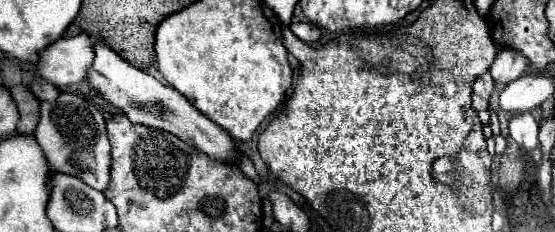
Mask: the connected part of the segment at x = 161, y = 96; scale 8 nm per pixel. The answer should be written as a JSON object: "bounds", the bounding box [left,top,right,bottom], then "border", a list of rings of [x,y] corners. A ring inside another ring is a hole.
{"bounds":[87,42,237,164],"border":[[[101,42],[93,44],[93,64],[87,70],[87,84],[111,106],[121,110],[133,124],[143,124],[149,128],[165,130],[169,134],[175,134],[177,138],[185,140],[193,148],[207,152],[213,160],[225,160],[235,164],[237,150],[233,148],[231,136],[223,132],[223,128],[215,126],[205,114],[201,114],[191,102],[187,102],[175,88],[161,84],[153,76],[145,74],[143,70],[137,70],[129,62],[125,62],[119,54],[115,54],[111,48],[107,48]]]}

